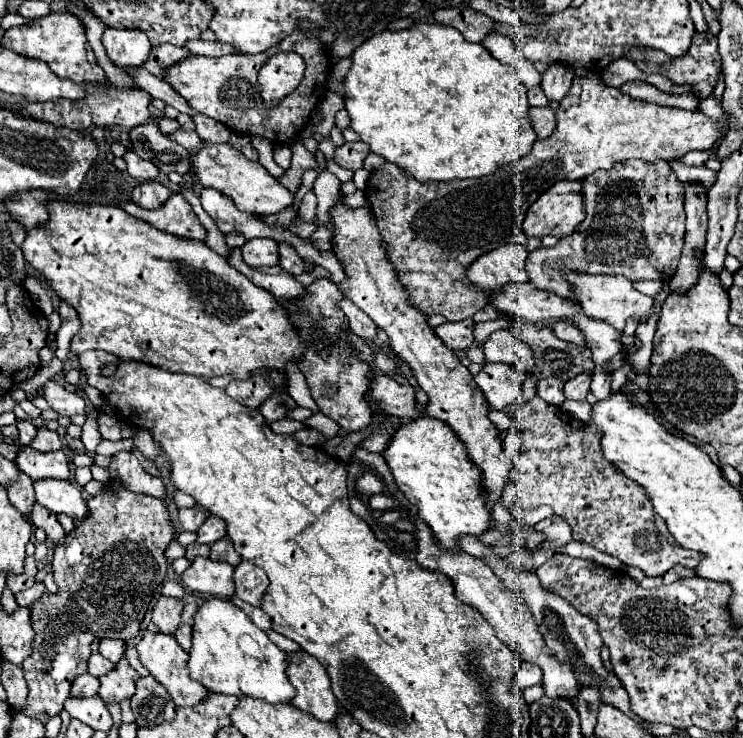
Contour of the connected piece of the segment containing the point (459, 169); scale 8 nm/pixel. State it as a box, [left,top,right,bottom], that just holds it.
[343,23,535,181]

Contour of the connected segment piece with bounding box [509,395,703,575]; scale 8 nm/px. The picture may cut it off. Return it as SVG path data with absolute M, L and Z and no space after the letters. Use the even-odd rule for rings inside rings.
M539 395L523 403L515 413L509 413L509 417L519 431L519 457L517 461L513 461L511 479L517 485L517 499L523 509L549 505L571 525L575 541L589 543L595 549L617 557L625 565L639 567L645 575L663 575L677 563L685 567L697 567L701 563L703 555L699 551L673 547L665 541L665 537L655 525L655 513L649 503L649 497L645 495L645 491L641 491L641 487L637 487L637 483L625 479L625 475L621 475L613 465L605 463L597 431L593 431L593 427L571 417L567 411L545 403Z

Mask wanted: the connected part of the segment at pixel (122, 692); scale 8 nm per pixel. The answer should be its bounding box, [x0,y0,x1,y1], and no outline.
[99,657,139,705]

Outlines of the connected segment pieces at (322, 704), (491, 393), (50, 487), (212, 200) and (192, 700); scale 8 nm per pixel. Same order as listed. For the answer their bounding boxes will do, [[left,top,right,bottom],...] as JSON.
[[287,651,339,721],[475,363,525,411],[33,479,89,519],[199,189,291,241],[137,633,209,707]]

